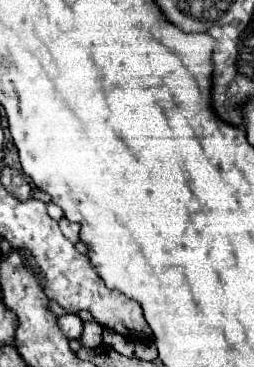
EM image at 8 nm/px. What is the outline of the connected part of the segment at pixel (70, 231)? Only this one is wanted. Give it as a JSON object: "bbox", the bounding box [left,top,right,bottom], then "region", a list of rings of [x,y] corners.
{"bbox":[59,218,79,244],"region":[[[61,218],[61,220],[59,220],[59,226],[61,226],[63,234],[65,234],[73,244],[79,242],[79,224],[71,224],[67,218]]]}

